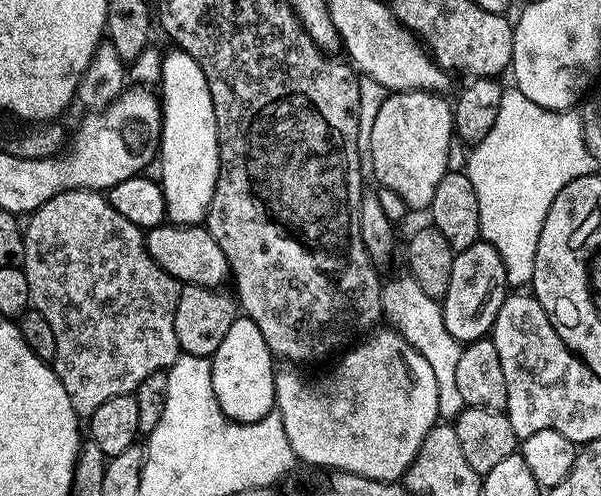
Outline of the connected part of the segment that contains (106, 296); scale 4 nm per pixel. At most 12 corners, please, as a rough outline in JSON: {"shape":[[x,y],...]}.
{"shape":[[104,192],[24,226],[78,418],[181,353],[179,283]]}

